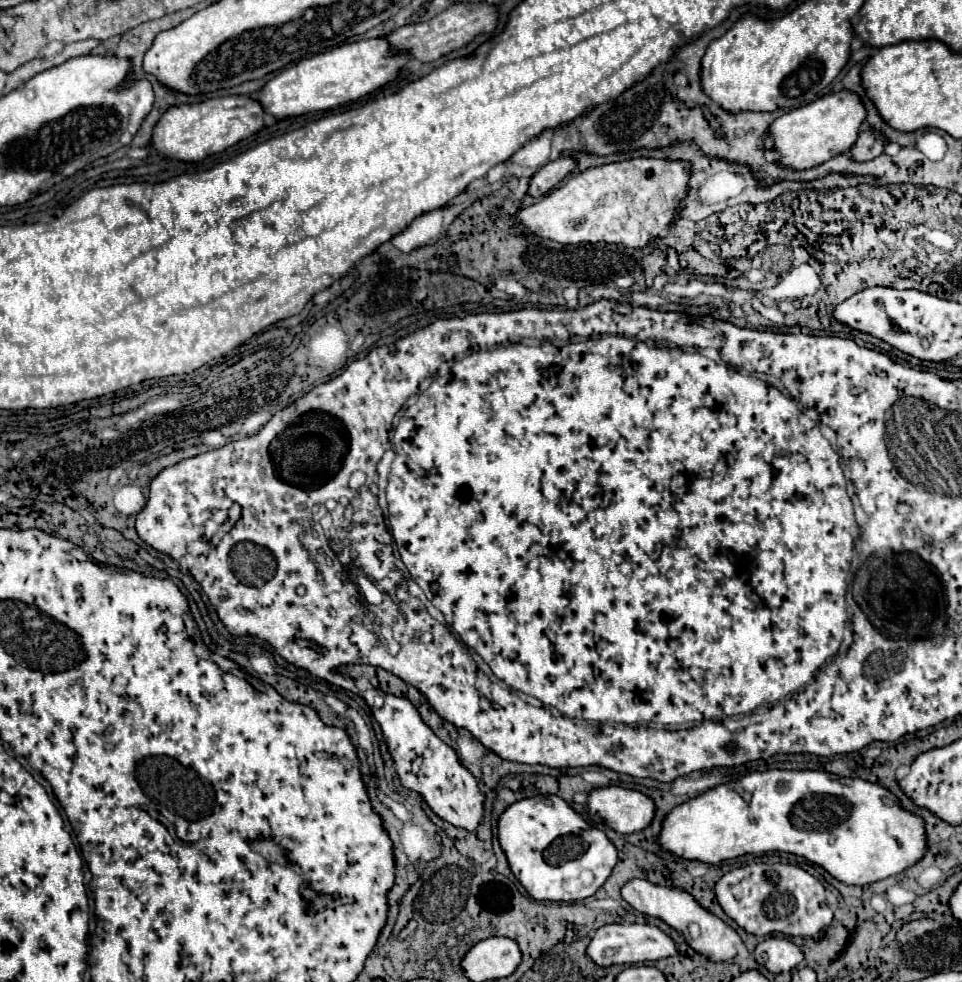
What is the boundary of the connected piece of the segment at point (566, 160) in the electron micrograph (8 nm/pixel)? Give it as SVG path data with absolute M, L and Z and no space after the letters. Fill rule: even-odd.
M563 155L555 161L549 161L545 167L541 167L529 183L529 195L533 197L541 197L545 193L549 193L559 181L563 181L573 169L577 167L577 159L573 155Z

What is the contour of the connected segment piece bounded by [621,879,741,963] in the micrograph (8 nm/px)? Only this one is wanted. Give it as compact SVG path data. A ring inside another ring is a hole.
M631 879L621 887L621 897L633 909L665 921L669 927L673 927L675 931L679 931L687 939L687 945L693 951L699 951L699 955L707 955L715 963L729 961L737 955L737 947L741 945L741 937L729 925L725 925L721 919L717 919L715 915L705 911L689 893L679 891L679 889L671 889L671 887L659 887L659 885L645 881L645 879Z

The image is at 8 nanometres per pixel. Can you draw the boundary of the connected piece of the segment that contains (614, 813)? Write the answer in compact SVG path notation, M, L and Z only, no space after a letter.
M597 787L587 793L587 813L591 819L601 819L617 833L635 833L645 829L653 819L653 801L623 787Z

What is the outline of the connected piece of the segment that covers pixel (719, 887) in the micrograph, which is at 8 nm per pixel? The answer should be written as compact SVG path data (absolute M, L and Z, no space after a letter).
M757 863L739 867L717 881L715 895L721 909L751 935L783 933L791 937L813 937L833 921L833 911L825 903L825 887L795 865Z

